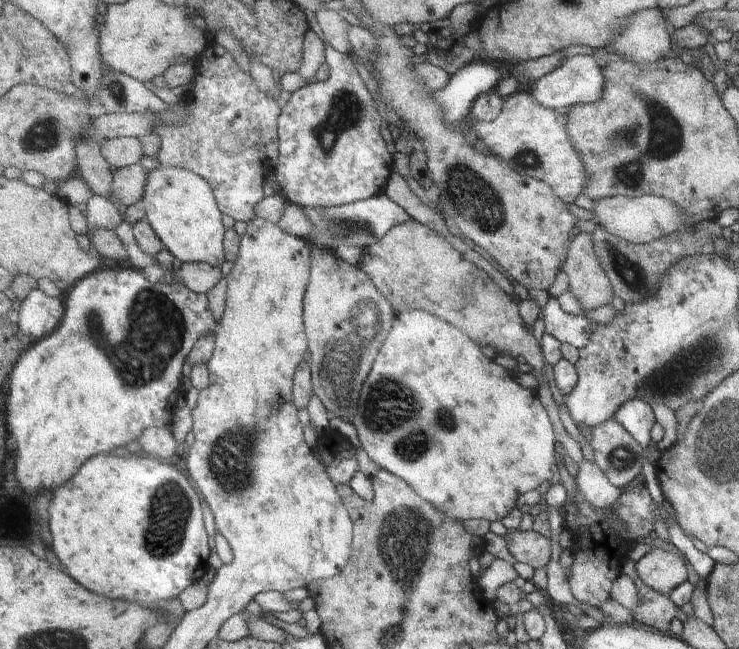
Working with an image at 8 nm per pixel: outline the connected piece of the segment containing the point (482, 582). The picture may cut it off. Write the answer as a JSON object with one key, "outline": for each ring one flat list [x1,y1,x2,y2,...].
{"outline":[[495,557,477,580,477,583,481,587,485,600,493,603,496,600,495,598,497,598,497,588,507,584,507,582,515,582,517,578,519,576,513,565,501,558]]}

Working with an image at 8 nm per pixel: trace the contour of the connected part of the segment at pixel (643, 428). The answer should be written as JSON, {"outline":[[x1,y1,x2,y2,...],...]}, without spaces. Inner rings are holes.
{"outline":[[631,399,615,414,615,418,646,447,651,442,651,428,655,426,653,407,643,399]]}

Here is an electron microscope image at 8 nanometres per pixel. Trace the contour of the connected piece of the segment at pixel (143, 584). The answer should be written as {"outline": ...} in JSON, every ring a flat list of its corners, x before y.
{"outline":[[97,455,84,462,79,472,66,483,53,490,53,498,50,502,50,529,53,535,52,549,64,564,68,575,72,575,79,584,82,584,87,590,93,591,95,594,107,597,111,600,132,601,141,605,149,605,159,602,167,603,174,598,179,598,180,594,194,585,197,581,209,572,211,564,209,564,209,544,207,544,207,529,205,520,203,520,203,506,201,506,201,498,195,490,195,486,187,480,187,476,181,472,181,469,173,463,173,460,164,460,149,456,133,456,133,458,125,458,125,456,101,456]]}

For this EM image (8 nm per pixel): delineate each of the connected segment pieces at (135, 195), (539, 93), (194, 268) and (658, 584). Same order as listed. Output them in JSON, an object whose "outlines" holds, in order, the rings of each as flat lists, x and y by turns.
{"outlines":[[[140,163,116,170,112,184,112,197,128,207,140,205,149,180,148,172,149,170]],[[574,55,565,58,564,63,558,69,535,81,530,93,544,107,559,110,565,106,594,103,601,100,605,85,606,78,603,68,599,67,597,60,592,55]],[[182,263,180,266,181,282,193,292,205,293,213,290,224,277,223,268,209,263]],[[653,547,635,566,647,586,664,595,686,581,686,569,681,559,661,548]]]}

